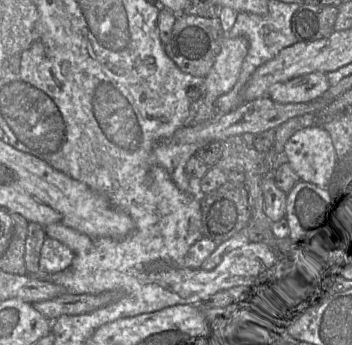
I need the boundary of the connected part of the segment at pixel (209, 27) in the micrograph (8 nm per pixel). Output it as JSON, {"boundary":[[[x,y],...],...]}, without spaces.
{"boundary":[[[177,15],[170,40],[164,45],[165,52],[182,72],[205,78],[221,50],[222,41],[225,37],[219,18]]]}

